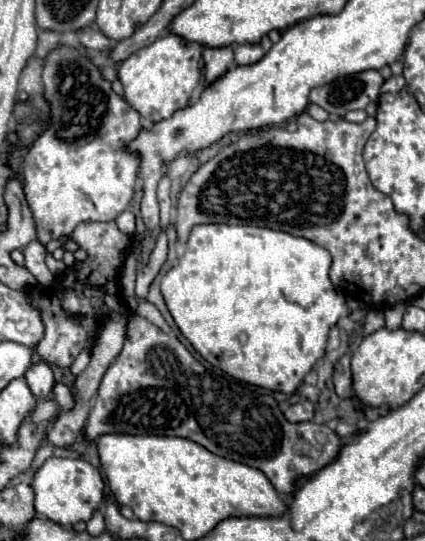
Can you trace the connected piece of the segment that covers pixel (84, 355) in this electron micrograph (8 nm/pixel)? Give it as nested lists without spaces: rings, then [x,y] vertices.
[[[91,349],[83,350],[71,365],[70,367],[71,372],[74,375],[78,375],[81,372],[83,372],[90,362],[91,359],[90,356],[91,356]]]

